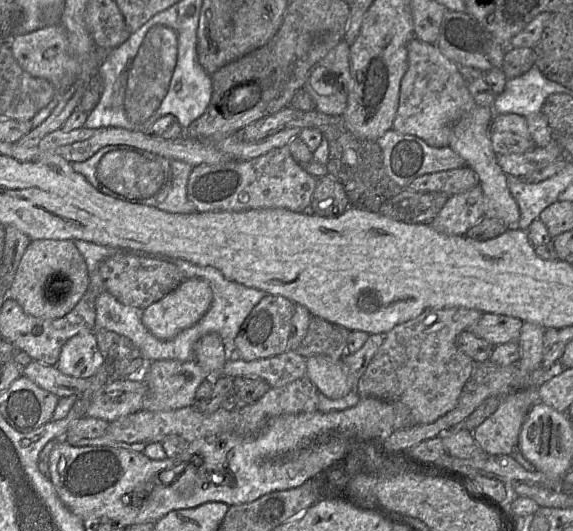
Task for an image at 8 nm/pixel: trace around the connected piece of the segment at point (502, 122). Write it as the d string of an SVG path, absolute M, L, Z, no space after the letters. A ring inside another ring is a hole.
M514 113L494 115L490 139L496 155L520 154L535 148L525 117Z

